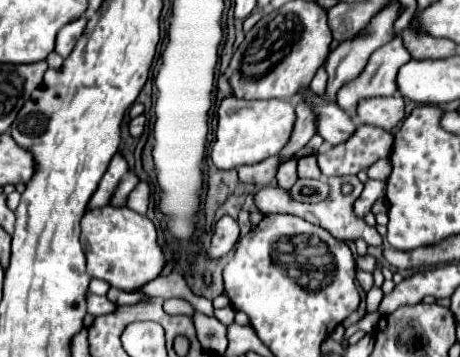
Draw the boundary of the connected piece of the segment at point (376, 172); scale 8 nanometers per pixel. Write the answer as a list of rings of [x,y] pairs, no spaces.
[[[382,158],[382,160],[378,160],[376,164],[372,164],[368,168],[368,176],[374,178],[374,180],[386,180],[390,176],[390,172],[392,172],[390,158]]]

